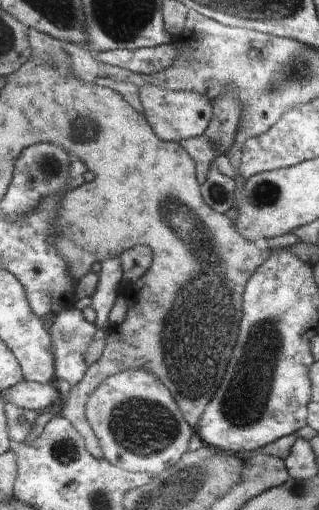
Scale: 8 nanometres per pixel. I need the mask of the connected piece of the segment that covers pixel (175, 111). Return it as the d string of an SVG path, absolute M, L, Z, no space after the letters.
M154 83L139 89L142 110L153 133L163 141L180 142L199 137L204 133L212 117L212 101L195 91L175 91L157 87Z

